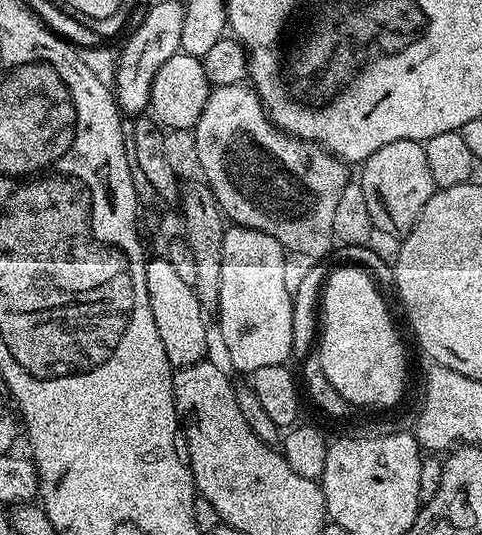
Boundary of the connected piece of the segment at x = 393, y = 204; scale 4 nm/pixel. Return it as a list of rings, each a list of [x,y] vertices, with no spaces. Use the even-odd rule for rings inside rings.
[[[395,140],[391,144],[383,144],[379,152],[365,159],[360,170],[362,188],[372,192],[369,211],[374,227],[386,226],[389,230],[398,230],[398,235],[408,234],[419,220],[427,200],[431,200],[435,192],[424,145],[415,140]]]

